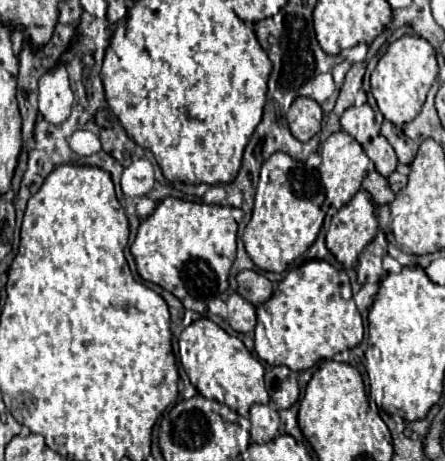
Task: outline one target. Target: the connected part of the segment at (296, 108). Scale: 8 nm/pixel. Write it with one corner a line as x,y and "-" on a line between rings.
297,97
287,111
289,129
303,143
309,141
321,129
321,117
323,111
319,103
315,103
315,99
311,97

